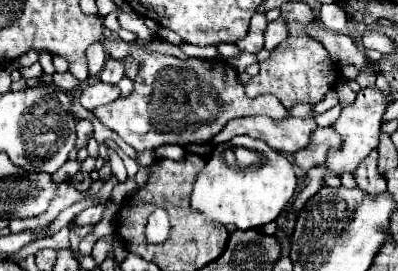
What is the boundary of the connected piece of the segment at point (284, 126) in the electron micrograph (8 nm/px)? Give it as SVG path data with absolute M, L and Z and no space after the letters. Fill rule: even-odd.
M247 116L231 120L213 140L211 144L221 144L231 140L237 134L247 134L251 138L259 138L267 142L277 152L285 152L293 156L297 150L307 148L311 142L311 134L317 124L313 118L283 118L271 120L267 116Z

